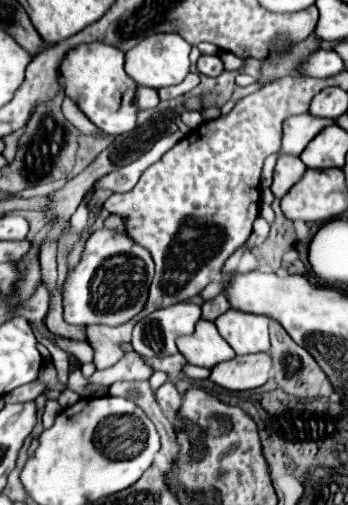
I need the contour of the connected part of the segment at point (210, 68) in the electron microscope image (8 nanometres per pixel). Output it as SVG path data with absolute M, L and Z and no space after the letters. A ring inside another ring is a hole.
M200 56L196 68L204 76L220 76L224 72L224 64L218 56Z

